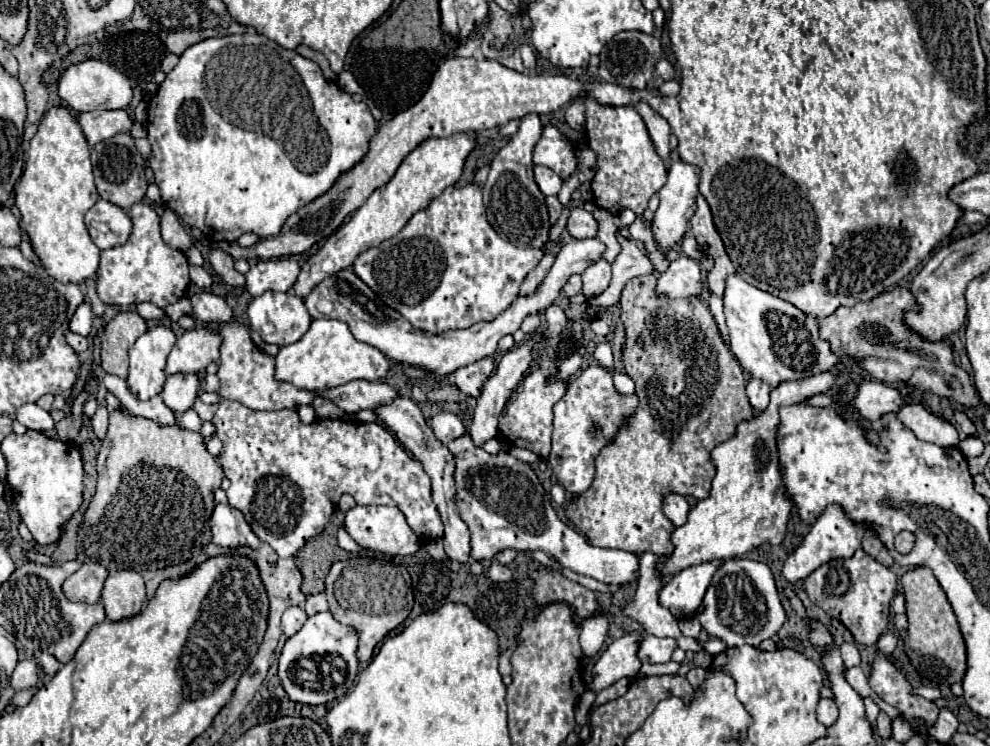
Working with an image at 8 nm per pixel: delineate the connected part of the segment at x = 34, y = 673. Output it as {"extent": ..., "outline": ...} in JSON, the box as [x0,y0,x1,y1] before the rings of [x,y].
{"extent":[11,659,39,691],"outline":[[[23,659],[17,663],[13,675],[11,675],[11,685],[15,685],[17,691],[25,689],[25,687],[31,687],[31,685],[37,685],[39,681],[39,667],[35,661],[31,659]]]}

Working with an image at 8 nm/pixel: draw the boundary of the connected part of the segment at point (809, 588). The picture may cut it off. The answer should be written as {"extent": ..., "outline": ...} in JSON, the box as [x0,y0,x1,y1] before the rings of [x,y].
{"extent":[805,547,897,645],"outline":[[[859,547],[849,559],[833,559],[815,569],[805,579],[805,591],[811,603],[839,619],[853,633],[857,643],[873,645],[889,623],[889,607],[897,591],[897,577]]]}

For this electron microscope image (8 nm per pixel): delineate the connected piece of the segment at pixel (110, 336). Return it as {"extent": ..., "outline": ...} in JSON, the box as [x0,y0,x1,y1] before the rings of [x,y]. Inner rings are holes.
{"extent":[101,311,147,377],"outline":[[[121,311],[105,325],[101,339],[101,367],[105,373],[127,377],[127,351],[143,333],[147,333],[147,323],[133,311]]]}

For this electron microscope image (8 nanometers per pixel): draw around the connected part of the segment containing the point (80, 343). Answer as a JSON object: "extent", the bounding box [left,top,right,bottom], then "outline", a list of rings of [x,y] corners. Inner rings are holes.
{"extent":[67,333,89,353],"outline":[[[67,333],[67,343],[77,351],[77,353],[83,353],[87,347],[89,347],[89,343],[87,343],[87,339],[85,337],[79,337],[77,333]]]}

